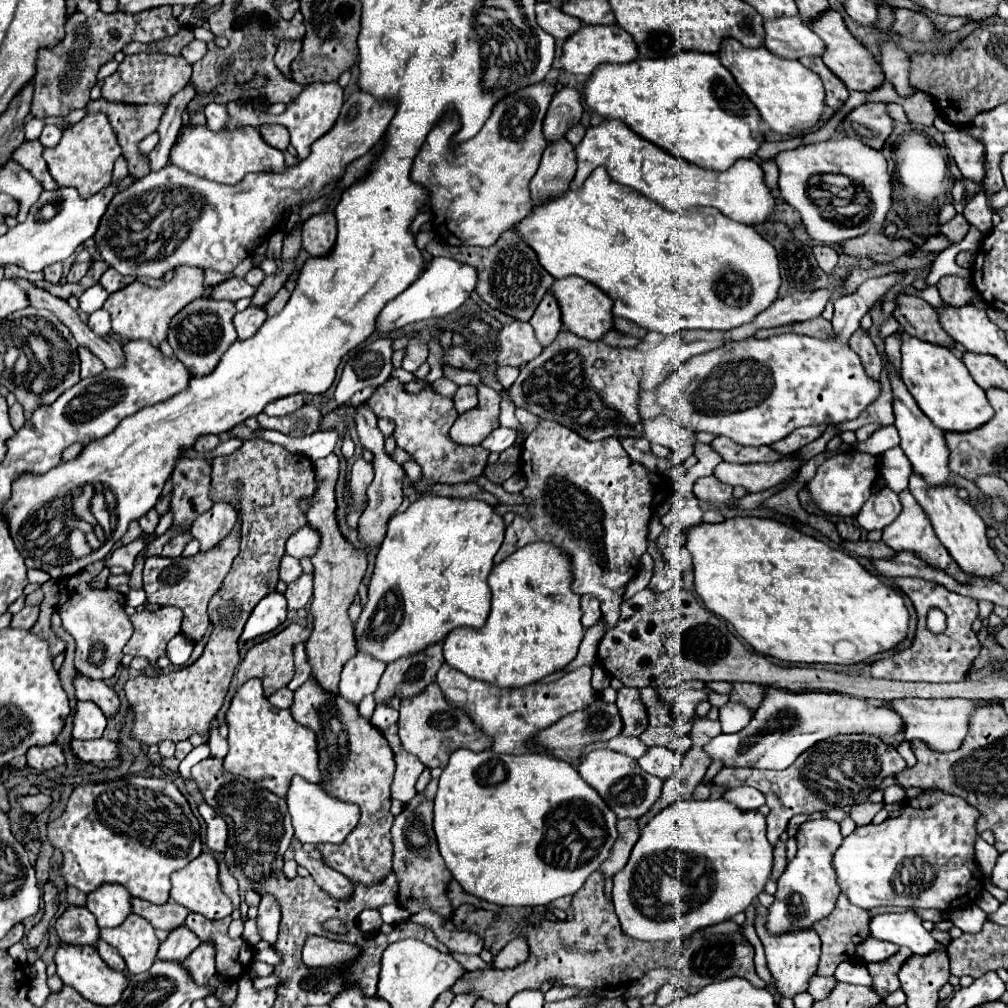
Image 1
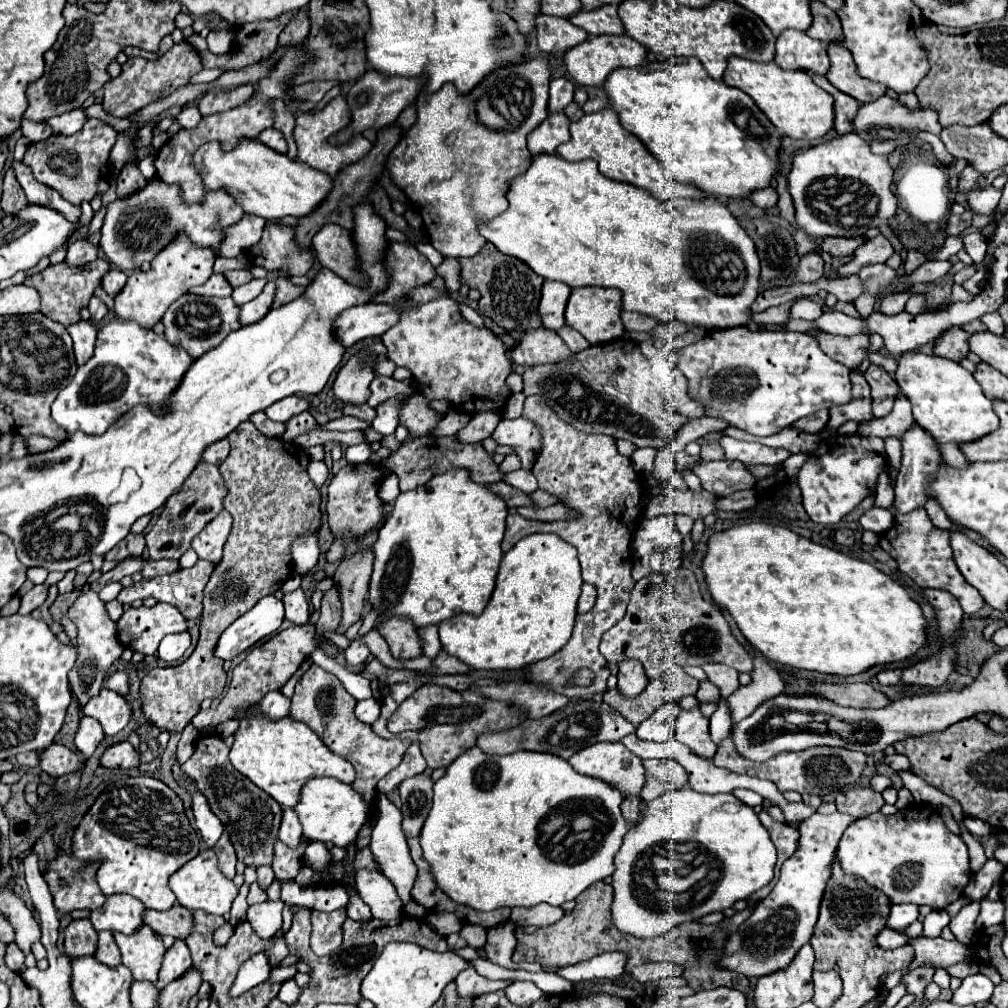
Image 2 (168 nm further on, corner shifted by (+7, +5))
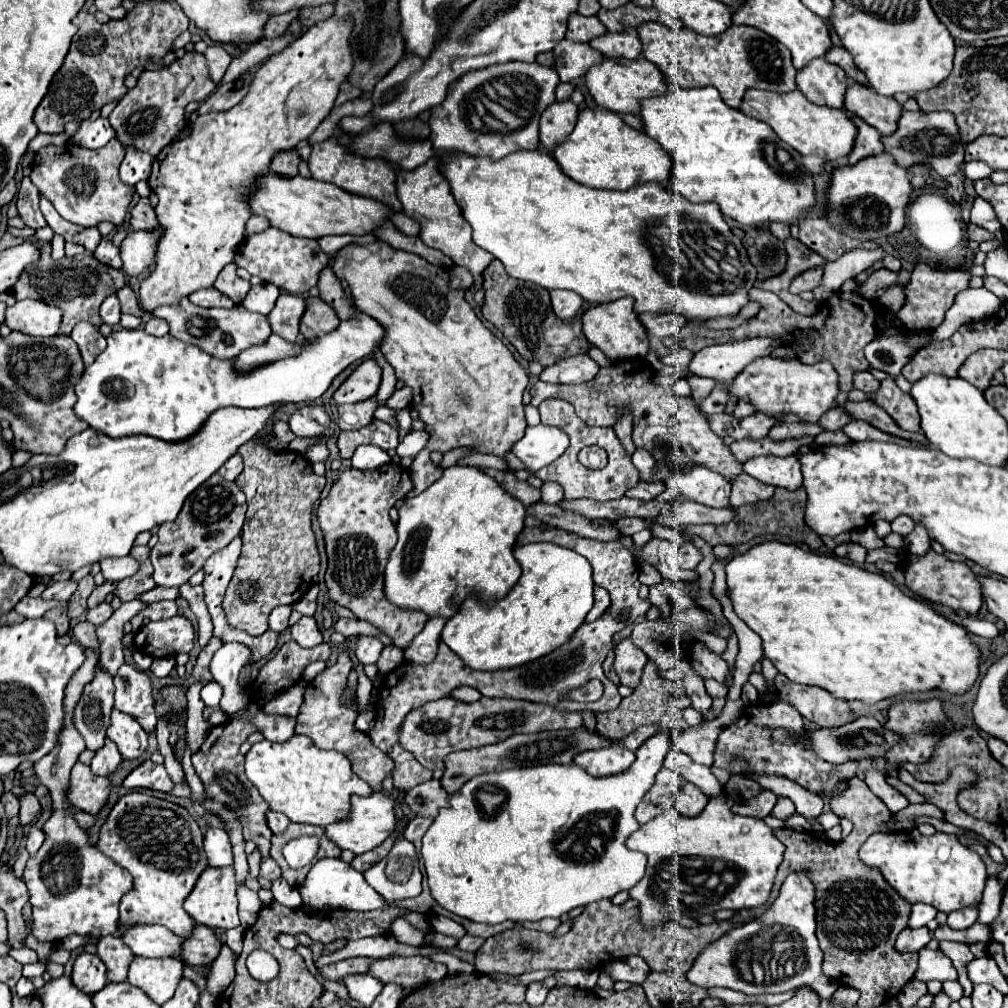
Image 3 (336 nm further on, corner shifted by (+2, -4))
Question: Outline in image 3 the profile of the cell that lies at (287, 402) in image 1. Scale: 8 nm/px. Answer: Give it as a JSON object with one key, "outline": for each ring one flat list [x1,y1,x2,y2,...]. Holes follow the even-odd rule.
{"outline":[[311,404,299,408,291,416,289,426,293,434,299,438,315,438,315,436,323,436,323,432,331,426,331,418,325,412,323,404]]}

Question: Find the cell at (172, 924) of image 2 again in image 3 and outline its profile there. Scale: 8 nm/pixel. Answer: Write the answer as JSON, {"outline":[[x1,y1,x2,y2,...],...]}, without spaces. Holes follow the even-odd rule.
{"outline":[[197,926,197,930,193,930,193,936,189,940,183,942,183,962,191,964,191,966,205,966,211,968,215,958,221,952,223,942,215,936,215,932,211,928,205,926]]}

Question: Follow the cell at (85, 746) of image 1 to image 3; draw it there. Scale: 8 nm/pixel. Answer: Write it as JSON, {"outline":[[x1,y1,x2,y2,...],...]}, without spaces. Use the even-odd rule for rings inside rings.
{"outline":[[147,760,125,778,123,786,129,788,129,790,149,788,149,790,159,790,159,792,171,792,175,784,161,764,155,764,151,760]]}

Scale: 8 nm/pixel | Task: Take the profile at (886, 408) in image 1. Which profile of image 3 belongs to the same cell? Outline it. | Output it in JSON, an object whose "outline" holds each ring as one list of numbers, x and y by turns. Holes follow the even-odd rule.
{"outline":[[885,378,877,390,877,396,871,396,903,430,919,432,919,412,911,394,899,390,895,380]]}

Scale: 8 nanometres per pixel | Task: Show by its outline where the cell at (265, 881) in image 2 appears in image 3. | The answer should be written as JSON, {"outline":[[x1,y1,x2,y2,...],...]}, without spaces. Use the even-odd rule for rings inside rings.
{"outline":[[261,858,259,876,265,878,265,880,275,880,275,878,281,876,281,868,277,866,277,862,273,858]]}

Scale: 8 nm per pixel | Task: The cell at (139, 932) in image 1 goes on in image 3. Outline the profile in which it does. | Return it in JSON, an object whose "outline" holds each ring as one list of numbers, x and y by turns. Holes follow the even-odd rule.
{"outline":[[137,956,129,968,129,982,141,988,159,1006,163,1006,175,994,181,978,181,960,149,960]]}

